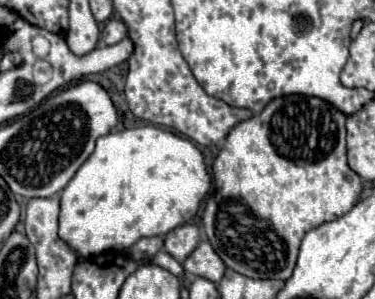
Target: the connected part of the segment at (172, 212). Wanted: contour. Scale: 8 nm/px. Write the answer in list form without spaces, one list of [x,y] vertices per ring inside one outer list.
[[[155,125],[113,131],[97,139],[91,157],[79,167],[75,177],[61,193],[59,237],[81,257],[95,257],[105,251],[121,251],[135,245],[141,237],[167,235],[187,223],[199,211],[203,197],[211,187],[201,151],[189,141]]]

